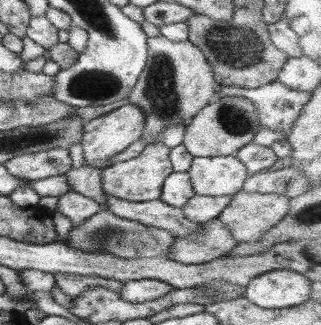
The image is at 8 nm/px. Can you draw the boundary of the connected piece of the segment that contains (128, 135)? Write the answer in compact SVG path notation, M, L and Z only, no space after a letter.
M129 104L123 105L123 107L119 107L119 109L106 115L101 115L101 117L84 121L81 145L84 149L87 165L101 170L111 165L114 155L121 153L126 147L142 137L145 118L139 107Z

